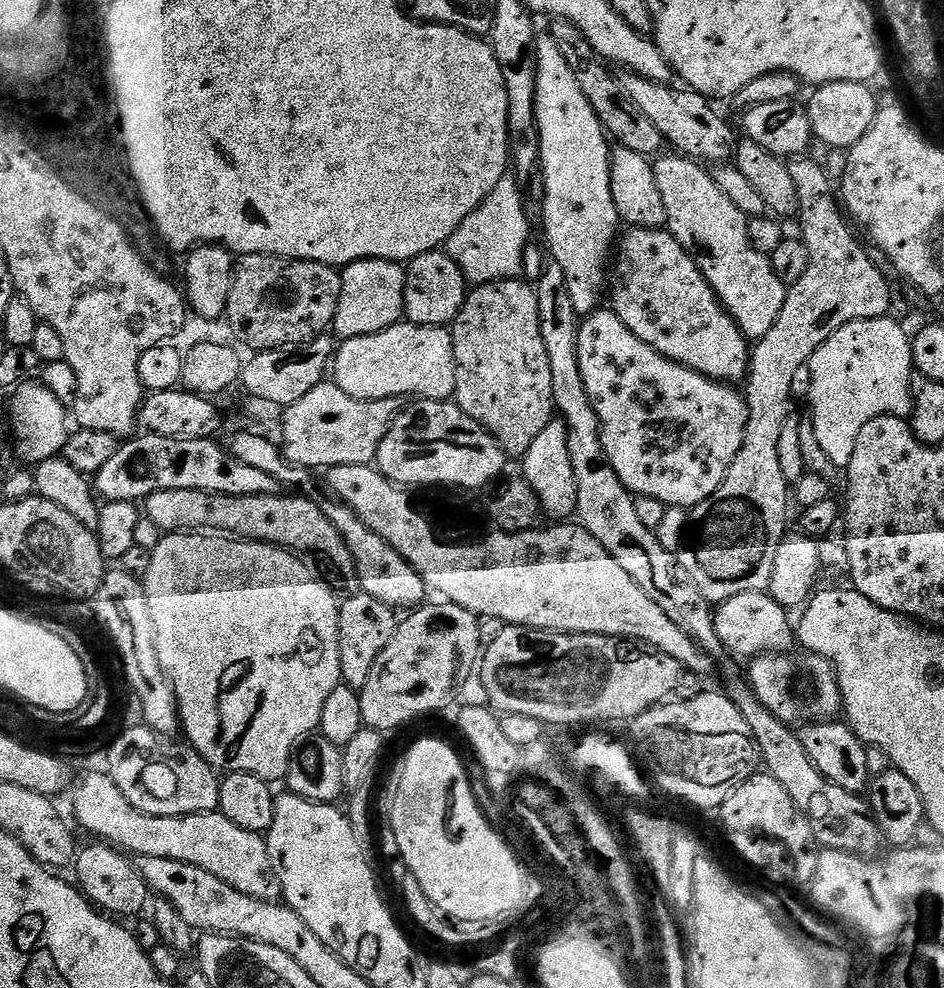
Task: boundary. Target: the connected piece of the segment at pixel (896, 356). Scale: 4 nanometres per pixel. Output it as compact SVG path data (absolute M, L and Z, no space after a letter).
M888 315L870 318L869 320L855 320L846 326L842 326L825 344L818 346L818 350L806 365L807 375L812 375L812 385L808 388L808 404L812 407L810 419L814 426L814 434L818 434L818 446L822 446L822 450L826 450L830 462L834 462L836 468L847 469L850 458L854 458L854 446L858 446L858 434L862 434L862 426L866 426L866 422L874 422L874 418L879 416L907 417L912 411L912 377L914 375L912 342L909 333L906 334L904 331L906 331L905 325L892 321Z

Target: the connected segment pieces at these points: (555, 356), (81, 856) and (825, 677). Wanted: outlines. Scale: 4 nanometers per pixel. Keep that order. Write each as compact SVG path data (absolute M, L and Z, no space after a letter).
M549 263L539 280L535 281L534 287L538 298L540 333L542 342L546 345L547 358L550 359L552 403L568 427L567 446L570 451L571 465L574 466L575 485L578 486L578 502L575 511L577 519L587 532L593 534L594 538L602 544L606 552L618 562L618 566L630 575L638 586L642 587L650 600L661 607L669 620L674 622L686 636L694 640L697 648L707 653L713 660L719 660L720 657L725 656L726 649L716 632L715 613L713 608L710 608L712 604L709 597L701 590L699 584L685 567L679 564L677 555L661 546L657 533L639 521L635 497L622 486L617 472L605 458L605 450L601 444L600 420L589 400L588 391L585 389L584 379L581 376L581 368L578 366L576 335L580 332L582 320L574 310L574 302L570 302L570 290L566 290L566 274L562 274L558 265Z
M107 842L92 843L96 844L88 844L85 848L83 845L77 851L74 861L74 869L76 868L74 880L80 891L96 905L97 909L103 910L113 917L139 917L143 913L140 911L143 908L145 911L150 904L148 883L144 881L142 874L138 874L135 863L121 849Z
M792 650L787 654L760 654L751 661L746 679L753 694L782 723L791 725L792 716L799 722L831 720L841 715L844 699L832 661L817 652Z

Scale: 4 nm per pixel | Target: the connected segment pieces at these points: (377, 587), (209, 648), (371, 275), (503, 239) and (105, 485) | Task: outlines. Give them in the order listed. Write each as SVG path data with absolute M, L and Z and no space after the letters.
M328 498L328 501L323 501L322 511L330 526L342 534L342 542L346 542L350 550L352 561L358 570L360 587L366 594L397 610L415 610L425 603L426 585L423 578L410 567L406 558L402 558L402 554L398 554L398 550L394 550L394 546L390 546L390 542L378 538L370 526L362 523L352 508L335 498Z
M168 534L161 539L160 545L152 549L150 570L142 577L142 583L146 590L146 602L150 602L150 618L154 618L158 662L176 695L176 711L180 714L180 728L188 735L187 743L202 759L215 761L221 769L224 767L225 773L245 772L269 782L283 781L288 775L293 746L303 736L313 735L319 729L326 698L330 698L334 689L341 687L338 600L332 589L303 562L299 555L278 548L275 544L221 538L216 534Z
M359 260L343 265L340 272L342 294L338 310L332 320L335 335L341 341L378 334L390 326L401 323L404 316L405 269L394 260Z
M512 178L498 182L486 202L482 202L482 206L478 206L478 210L474 210L474 214L470 214L448 240L447 254L454 258L469 285L479 286L489 284L492 280L510 280L519 277L524 271L522 254L530 242L528 212L520 201L521 185L519 188L515 182L517 183Z
M151 434L125 439L114 458L96 473L95 491L101 501L114 503L143 502L150 494L158 494L158 490L198 490L212 496L281 495L282 485L273 476L255 466L246 466L246 462L238 462L222 444L214 441L175 440Z

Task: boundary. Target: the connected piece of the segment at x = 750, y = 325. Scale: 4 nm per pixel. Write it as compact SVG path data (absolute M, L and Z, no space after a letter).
M683 154L668 155L661 155L652 164L654 182L658 182L658 194L662 194L662 206L666 206L667 231L692 255L706 282L710 282L720 305L740 327L741 334L752 342L762 339L770 326L778 322L778 314L782 314L782 302L786 302L788 288L775 274L771 259L754 250L748 237L749 217L744 216L742 210L738 210L738 206L734 206L734 202L722 194L722 190L718 190L711 171Z

